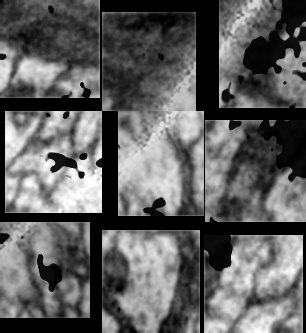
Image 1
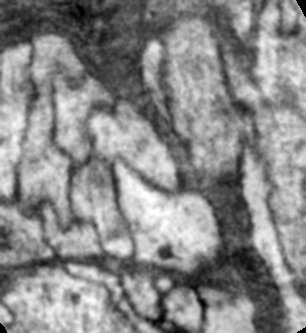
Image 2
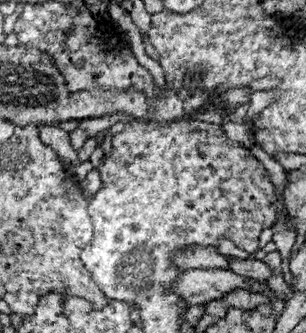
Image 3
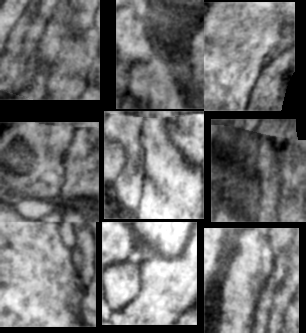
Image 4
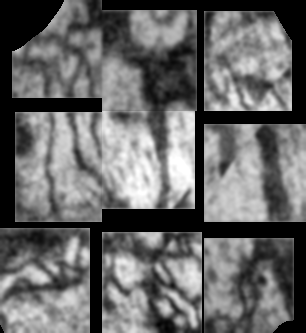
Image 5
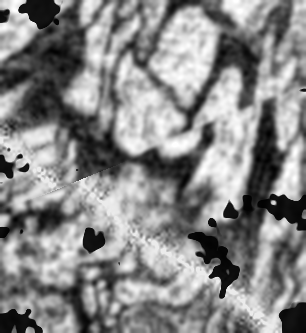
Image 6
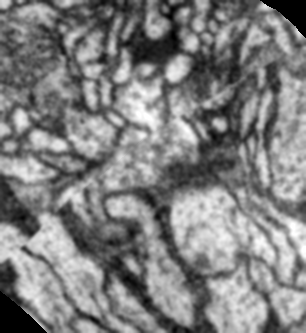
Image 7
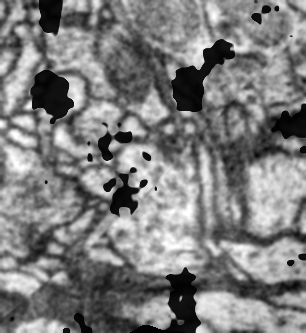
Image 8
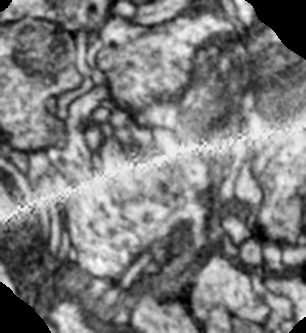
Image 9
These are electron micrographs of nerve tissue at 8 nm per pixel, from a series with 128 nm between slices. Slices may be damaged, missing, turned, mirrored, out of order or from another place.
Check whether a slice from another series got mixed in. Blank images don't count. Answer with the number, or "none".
3

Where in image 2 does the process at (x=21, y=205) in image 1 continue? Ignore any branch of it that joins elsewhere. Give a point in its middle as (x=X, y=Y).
(x=78, y=241)

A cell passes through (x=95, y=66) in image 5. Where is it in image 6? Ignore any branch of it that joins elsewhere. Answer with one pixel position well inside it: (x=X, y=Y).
(x=156, y=2)

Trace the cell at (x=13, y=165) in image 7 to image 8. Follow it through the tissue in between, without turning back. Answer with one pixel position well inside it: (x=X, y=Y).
(x=68, y=235)

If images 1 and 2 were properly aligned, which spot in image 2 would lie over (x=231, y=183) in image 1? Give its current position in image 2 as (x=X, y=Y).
(x=230, y=147)

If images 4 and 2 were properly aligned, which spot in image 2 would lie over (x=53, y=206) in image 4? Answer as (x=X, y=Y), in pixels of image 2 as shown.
(x=63, y=254)

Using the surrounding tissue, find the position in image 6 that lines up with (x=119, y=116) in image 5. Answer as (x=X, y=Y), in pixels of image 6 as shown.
(x=153, y=119)

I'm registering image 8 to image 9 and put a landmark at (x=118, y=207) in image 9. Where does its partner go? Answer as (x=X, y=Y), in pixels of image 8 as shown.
(x=164, y=218)

